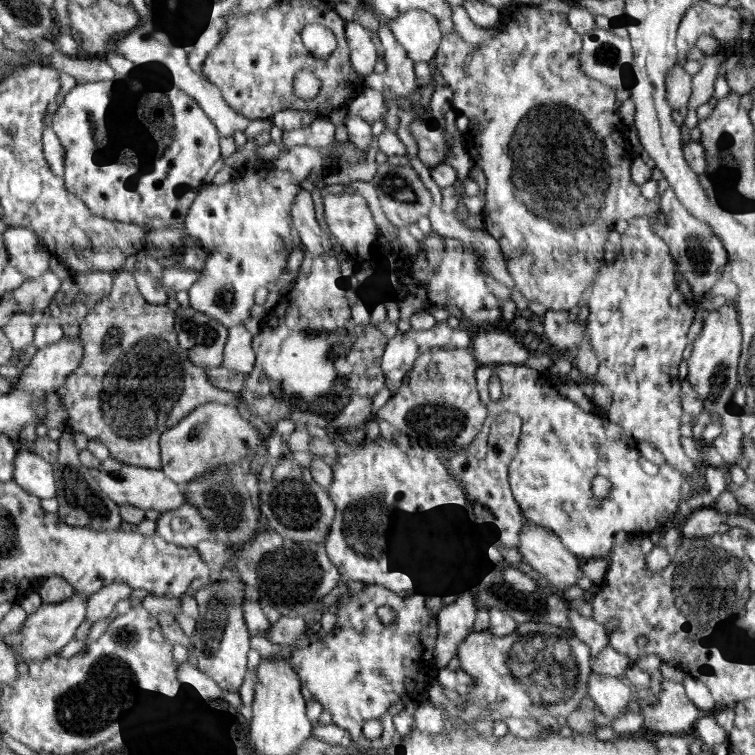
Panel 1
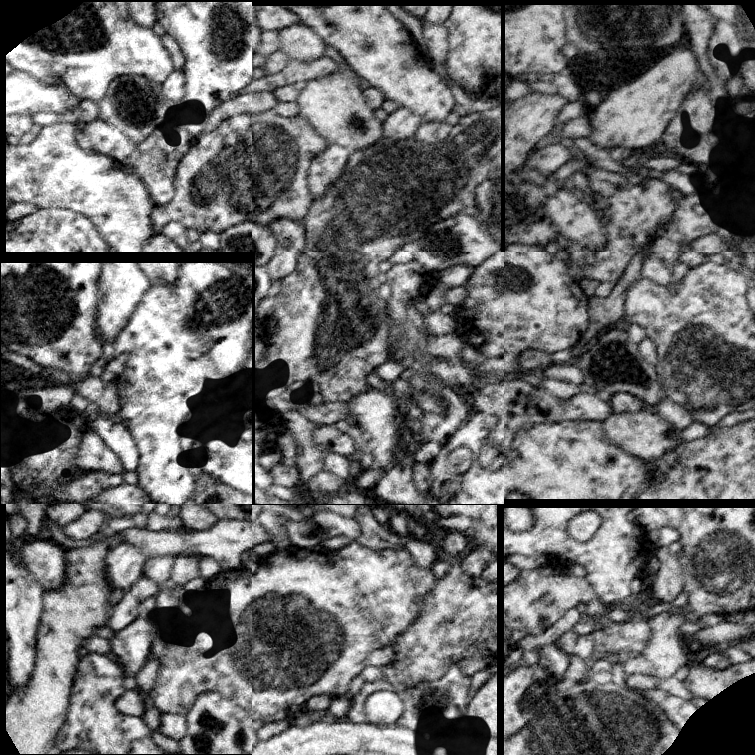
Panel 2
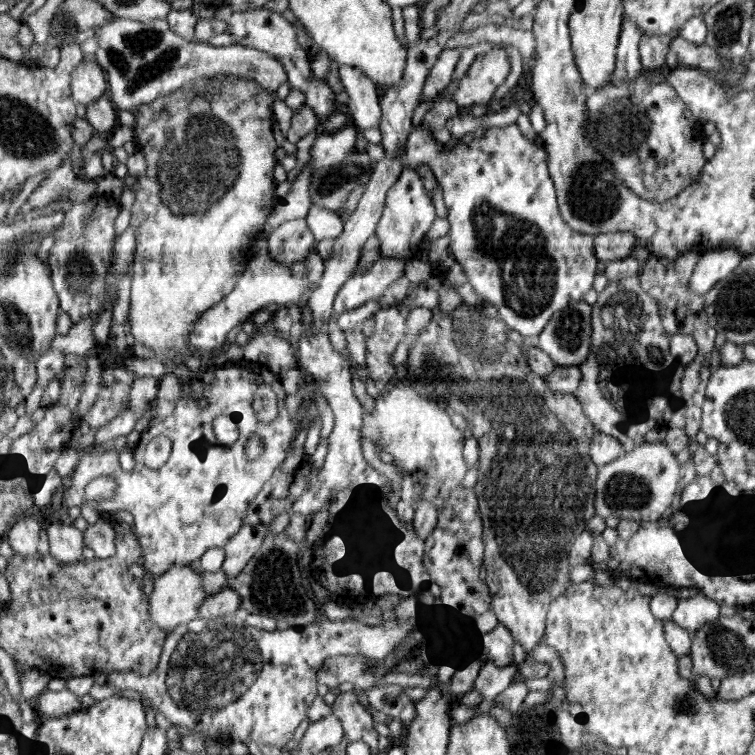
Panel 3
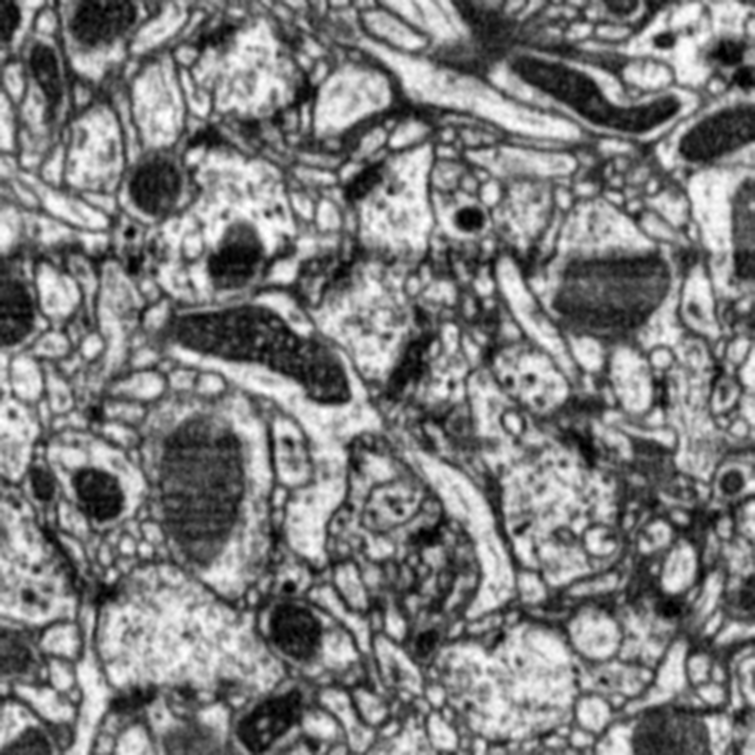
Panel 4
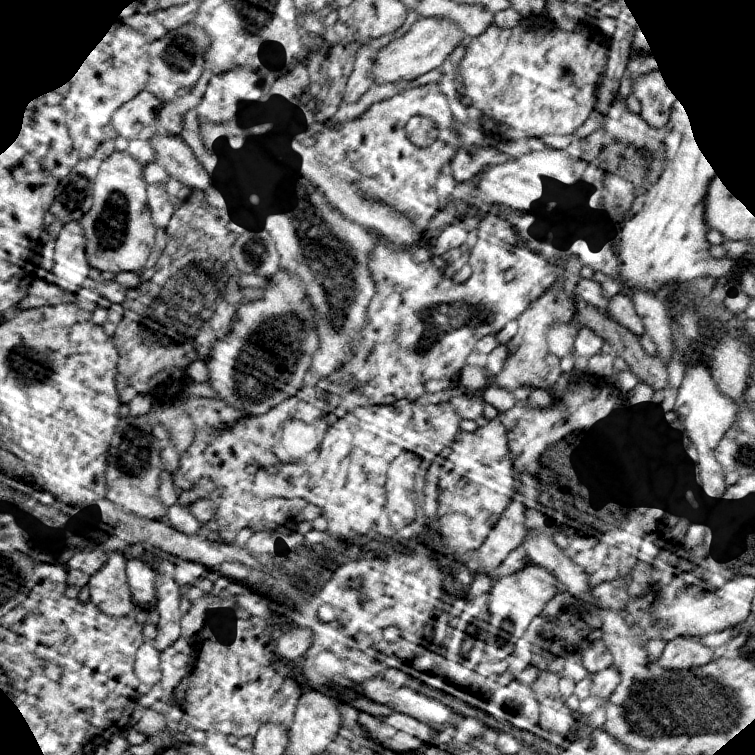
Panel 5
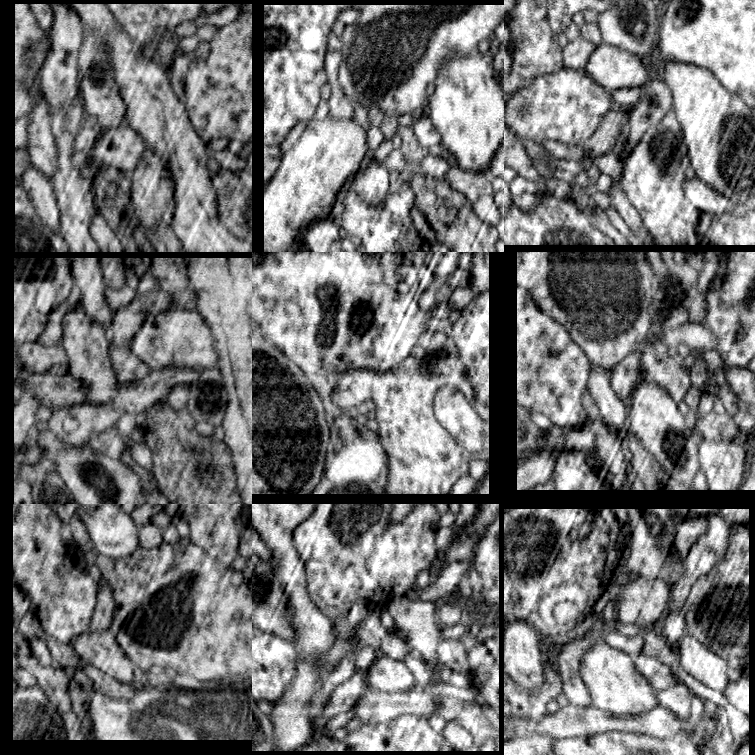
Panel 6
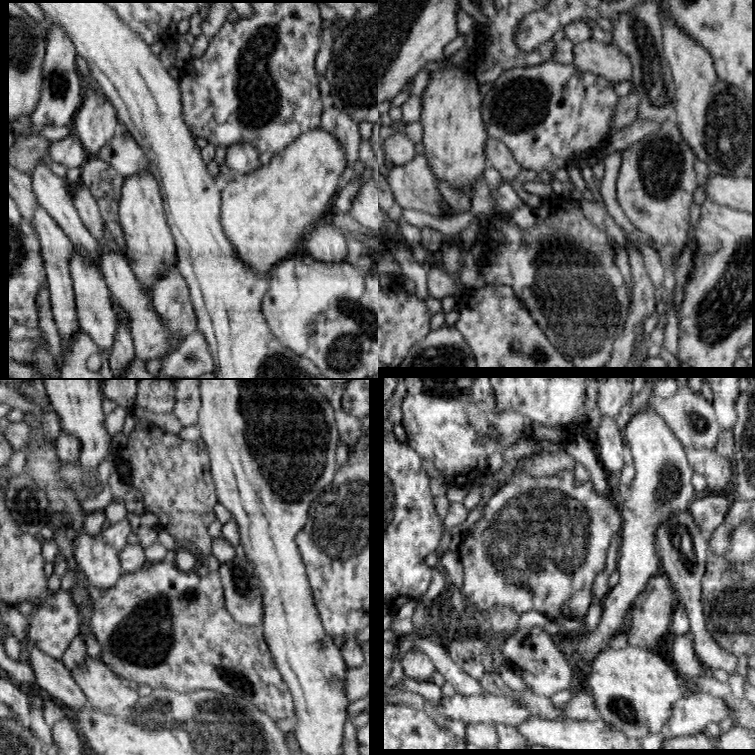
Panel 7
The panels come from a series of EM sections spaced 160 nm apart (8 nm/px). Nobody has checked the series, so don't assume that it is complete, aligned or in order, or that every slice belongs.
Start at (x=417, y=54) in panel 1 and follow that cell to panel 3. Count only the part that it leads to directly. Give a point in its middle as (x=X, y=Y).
(x=364, y=103)

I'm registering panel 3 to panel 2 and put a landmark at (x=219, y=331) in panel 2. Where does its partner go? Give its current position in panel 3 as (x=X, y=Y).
(x=505, y=270)

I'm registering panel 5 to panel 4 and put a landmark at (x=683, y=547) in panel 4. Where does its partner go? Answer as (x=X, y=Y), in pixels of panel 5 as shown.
(x=444, y=720)

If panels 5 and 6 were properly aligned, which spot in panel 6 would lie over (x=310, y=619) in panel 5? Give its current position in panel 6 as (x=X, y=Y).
(x=513, y=590)

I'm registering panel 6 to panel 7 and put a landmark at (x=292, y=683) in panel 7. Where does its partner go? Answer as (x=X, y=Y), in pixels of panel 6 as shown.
(x=296, y=677)

